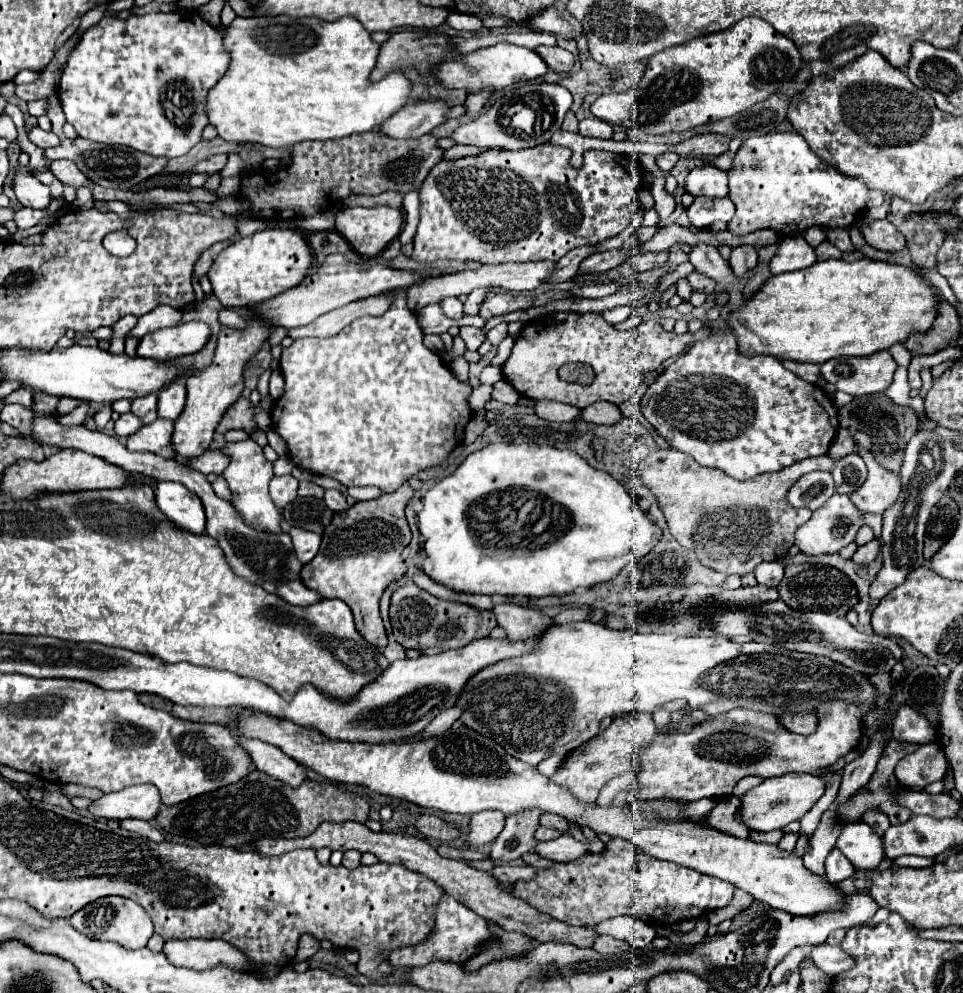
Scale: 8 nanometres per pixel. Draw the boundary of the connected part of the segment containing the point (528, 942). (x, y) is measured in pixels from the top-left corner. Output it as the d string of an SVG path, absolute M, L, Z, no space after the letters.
M490 922L490 928L494 932L494 938L498 938L499 944L482 950L466 962L466 970L476 970L488 962L510 958L510 956L520 956L535 947L538 943L528 936L517 932L508 932Z

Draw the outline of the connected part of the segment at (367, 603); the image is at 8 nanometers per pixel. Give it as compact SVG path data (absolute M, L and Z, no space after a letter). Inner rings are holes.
M404 482L392 494L382 494L380 498L368 502L356 502L348 510L338 512L322 534L318 556L302 568L302 580L306 580L306 586L320 592L324 598L338 598L346 602L354 612L358 632L378 648L388 644L380 618L380 598L392 582L406 574L402 550L410 544L412 532L408 528L404 508L412 494L412 486Z

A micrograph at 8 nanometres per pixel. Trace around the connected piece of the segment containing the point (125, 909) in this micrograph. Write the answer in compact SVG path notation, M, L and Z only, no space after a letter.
M106 896L86 904L76 914L70 916L70 924L84 936L90 936L94 940L114 940L130 950L146 946L150 936L154 934L154 924L152 918L146 914L146 910L138 902L122 896Z

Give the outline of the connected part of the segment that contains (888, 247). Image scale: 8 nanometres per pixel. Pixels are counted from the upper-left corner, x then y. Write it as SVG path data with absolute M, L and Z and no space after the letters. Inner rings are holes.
M874 220L868 226L864 226L860 232L872 248L886 250L886 252L900 252L906 248L906 240L888 220Z

